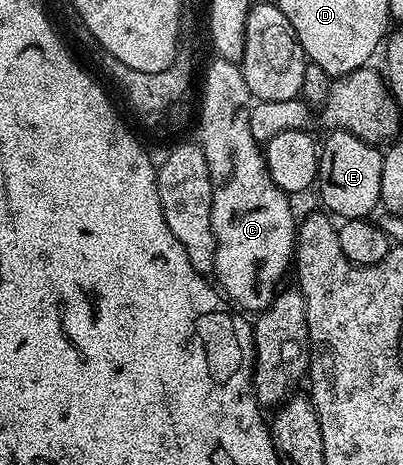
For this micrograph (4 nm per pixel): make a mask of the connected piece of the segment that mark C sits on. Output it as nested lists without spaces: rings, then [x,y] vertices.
[[[214,58],[212,62],[205,71],[205,88],[201,91],[201,139],[199,138],[199,145],[207,157],[213,186],[211,225],[217,248],[213,254],[212,274],[217,275],[216,286],[230,304],[236,305],[245,313],[260,313],[273,304],[273,298],[282,286],[281,278],[294,262],[299,223],[296,218],[293,220],[290,196],[283,189],[279,189],[275,181],[271,181],[262,144],[258,143],[251,133],[249,113],[255,100],[247,89],[247,81],[240,66],[226,59]]]

